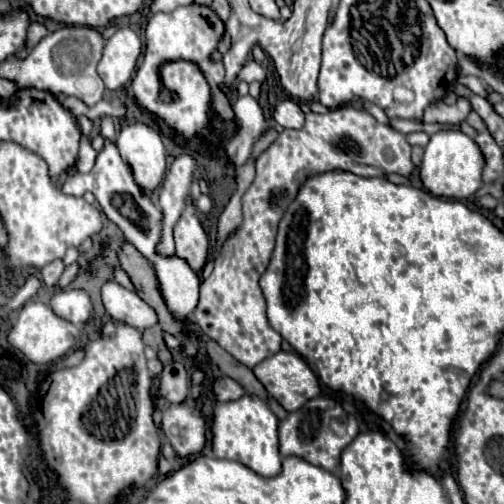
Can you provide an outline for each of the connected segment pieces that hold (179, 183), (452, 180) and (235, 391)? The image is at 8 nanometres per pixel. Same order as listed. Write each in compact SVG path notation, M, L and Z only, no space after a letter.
M182 153L174 157L170 169L166 171L160 183L160 209L164 211L164 235L160 239L158 251L164 255L174 255L172 227L184 211L184 199L190 191L190 183L198 161L190 153Z
M438 131L430 135L430 141L426 145L424 159L420 165L420 179L424 187L436 197L466 199L480 189L482 169L484 169L484 153L470 135L462 131Z
M220 377L214 383L214 395L218 397L218 401L236 401L244 395L244 389L234 379Z

